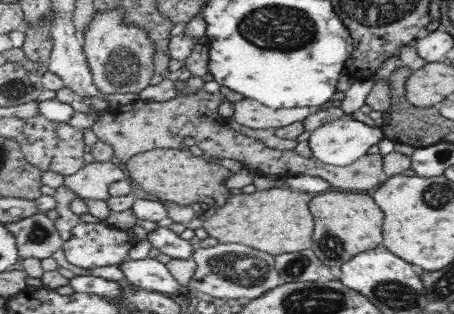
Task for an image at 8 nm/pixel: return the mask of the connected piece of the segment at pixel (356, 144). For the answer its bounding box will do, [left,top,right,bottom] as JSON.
[309,117,384,166]

